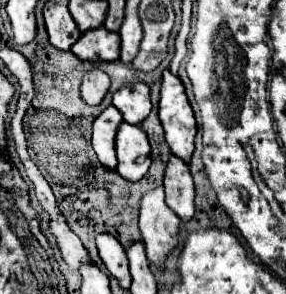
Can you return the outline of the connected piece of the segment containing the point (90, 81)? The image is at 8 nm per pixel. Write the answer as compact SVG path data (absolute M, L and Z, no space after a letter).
M95 68L95 70L91 70L91 72L87 72L85 76L83 76L83 84L81 84L81 98L89 104L89 106L97 106L97 104L101 104L101 100L105 98L105 94L107 94L107 90L109 90L109 76L103 72L103 70L99 70L99 68Z

